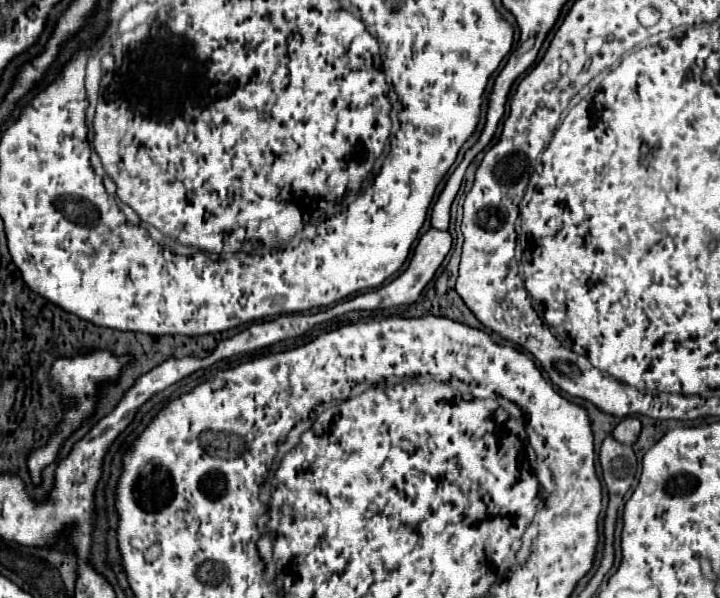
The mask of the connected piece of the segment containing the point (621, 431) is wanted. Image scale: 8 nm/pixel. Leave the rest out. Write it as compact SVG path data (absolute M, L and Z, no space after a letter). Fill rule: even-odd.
M626 417L626 419L622 419L616 427L614 427L614 431L612 431L612 435L614 435L614 439L616 441L620 441L620 443L624 443L624 445L634 445L636 443L636 439L638 439L638 435L640 435L640 421L636 419L636 417Z

